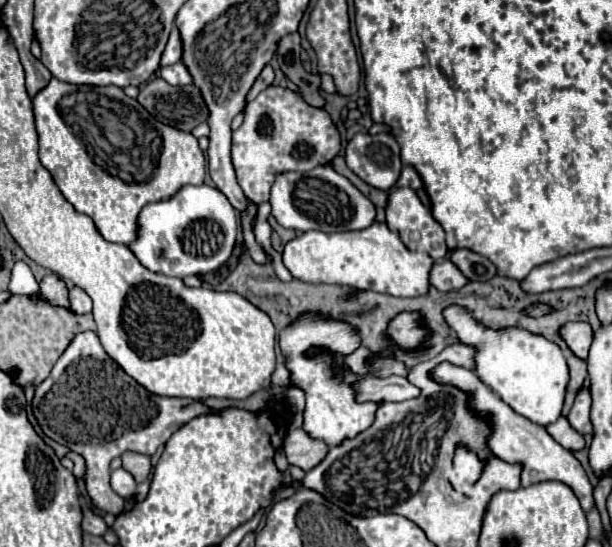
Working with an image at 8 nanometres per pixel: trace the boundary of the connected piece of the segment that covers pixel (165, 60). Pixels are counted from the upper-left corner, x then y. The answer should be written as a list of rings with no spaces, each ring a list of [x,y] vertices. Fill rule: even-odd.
[[[175,27],[171,31],[171,37],[169,37],[169,43],[163,51],[163,57],[161,57],[161,67],[165,65],[173,65],[177,61],[181,61],[181,55],[183,55],[183,47],[181,47],[181,35],[179,35],[179,29]]]

